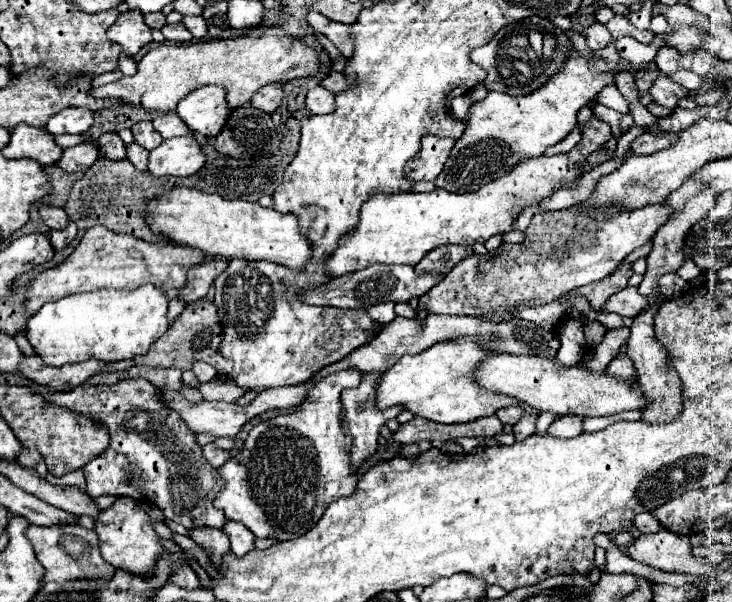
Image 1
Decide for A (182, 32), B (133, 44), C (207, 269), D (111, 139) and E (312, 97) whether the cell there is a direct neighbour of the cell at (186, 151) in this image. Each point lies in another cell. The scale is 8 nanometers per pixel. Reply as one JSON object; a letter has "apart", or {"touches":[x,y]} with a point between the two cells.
{"A":"apart","B":"apart","C":"apart","D":"apart","E":"apart"}

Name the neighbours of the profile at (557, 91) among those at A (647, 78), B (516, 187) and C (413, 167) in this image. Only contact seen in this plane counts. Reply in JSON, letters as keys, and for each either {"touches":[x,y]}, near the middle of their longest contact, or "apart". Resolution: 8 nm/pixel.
{"A":{"touches":[645,71]},"B":{"touches":[490,181]},"C":{"touches":[447,160]}}

